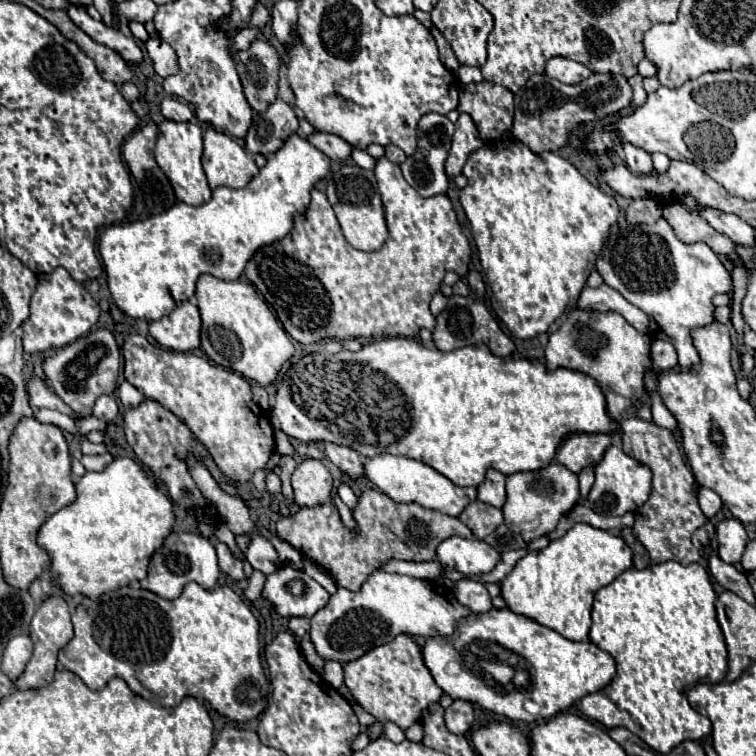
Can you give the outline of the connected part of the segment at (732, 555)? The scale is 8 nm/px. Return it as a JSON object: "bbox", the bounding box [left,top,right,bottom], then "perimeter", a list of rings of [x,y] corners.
{"bbox":[717,519,747,563],"perimeter":[[[723,519],[717,525],[717,539],[719,539],[719,557],[725,563],[739,563],[745,545],[747,545],[747,531],[739,519]]]}

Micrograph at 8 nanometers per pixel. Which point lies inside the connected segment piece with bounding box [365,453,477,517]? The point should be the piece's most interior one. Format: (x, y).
(405, 480)

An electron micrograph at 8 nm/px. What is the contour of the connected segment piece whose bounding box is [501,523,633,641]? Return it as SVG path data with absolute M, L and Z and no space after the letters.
M579 523L545 549L519 559L515 569L501 581L501 595L515 613L527 615L571 641L587 641L595 591L613 583L629 567L633 567L633 553L623 537Z

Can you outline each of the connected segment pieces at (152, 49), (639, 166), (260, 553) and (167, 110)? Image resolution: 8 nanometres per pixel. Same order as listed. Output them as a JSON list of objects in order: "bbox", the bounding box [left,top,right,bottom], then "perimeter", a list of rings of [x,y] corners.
[{"bbox":[145,39,177,77],"perimeter":[[[149,39],[145,43],[147,47],[147,53],[153,61],[153,69],[157,71],[157,75],[161,77],[169,77],[173,73],[177,73],[177,57],[175,57],[175,51],[163,41],[163,39]]]},{"bbox":[623,143,653,175],"perimeter":[[[623,143],[623,151],[625,151],[625,163],[627,163],[629,171],[633,171],[635,175],[653,173],[653,161],[651,161],[649,153],[645,153],[639,147],[633,147],[629,143]]]},{"bbox":[245,533,281,573],"perimeter":[[[253,533],[251,543],[249,543],[247,551],[245,551],[245,557],[247,557],[247,561],[251,563],[253,569],[259,569],[263,573],[273,573],[281,565],[279,555],[273,549],[273,545],[265,537],[255,535],[255,533]]]},{"bbox":[161,97,193,121],"perimeter":[[[173,97],[163,99],[161,113],[165,119],[171,119],[171,121],[191,121],[191,117],[193,117],[193,111],[189,109],[189,105],[185,105],[183,101],[173,99]]]}]

